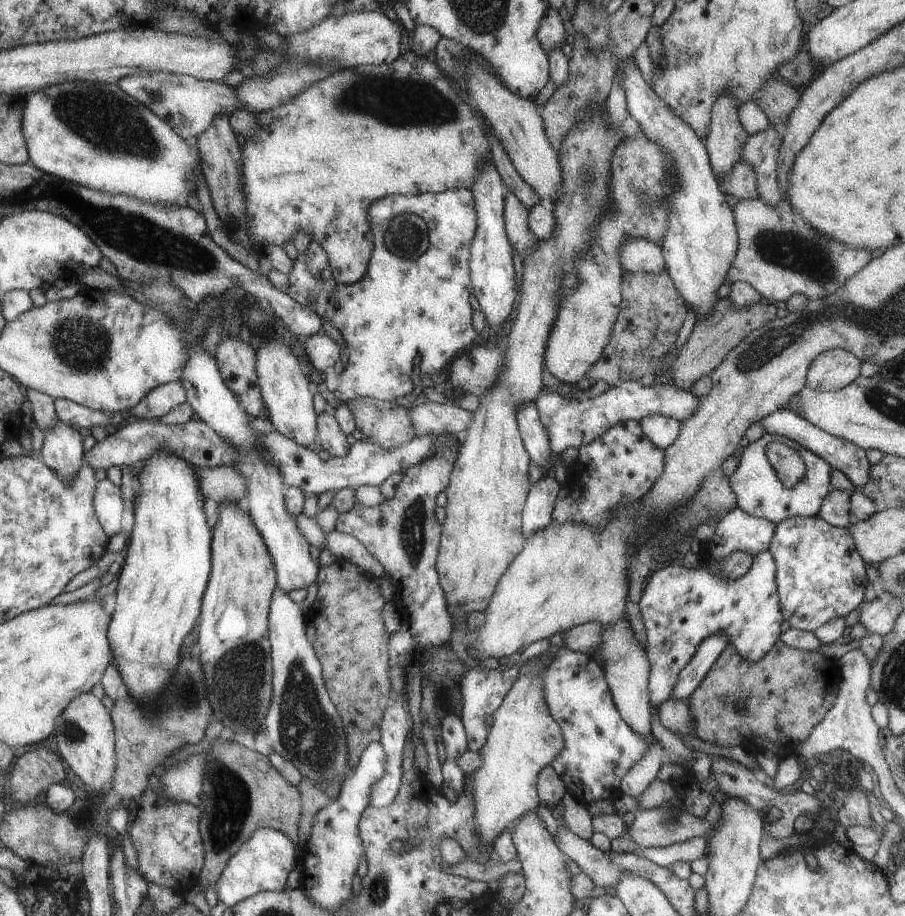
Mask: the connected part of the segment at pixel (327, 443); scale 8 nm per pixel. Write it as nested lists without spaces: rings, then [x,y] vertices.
[[[323,411],[318,417],[318,430],[320,431],[318,440],[331,457],[342,457],[348,454],[352,444],[347,440],[348,435],[342,432],[335,415]]]

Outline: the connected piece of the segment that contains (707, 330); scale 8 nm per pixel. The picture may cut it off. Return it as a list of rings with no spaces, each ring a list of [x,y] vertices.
[[[728,296],[721,298],[714,309],[714,314],[710,314],[708,318],[700,318],[695,322],[690,338],[681,348],[678,356],[674,358],[672,373],[672,382],[678,388],[690,390],[694,386],[694,382],[700,380],[702,376],[710,376],[714,368],[718,368],[724,357],[757,328],[764,326],[770,320],[774,320],[774,306],[766,306],[756,302],[754,306],[750,304],[748,308],[734,308],[728,300]]]

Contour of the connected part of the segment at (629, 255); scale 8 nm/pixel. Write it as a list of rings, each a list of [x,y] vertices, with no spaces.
[[[630,238],[622,249],[621,262],[625,272],[660,274],[667,268],[660,246],[646,238]]]

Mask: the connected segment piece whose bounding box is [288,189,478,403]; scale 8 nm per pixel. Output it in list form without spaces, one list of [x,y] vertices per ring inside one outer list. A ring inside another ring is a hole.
[[[448,189],[441,193],[389,195],[378,198],[370,206],[369,219],[374,237],[373,256],[369,260],[368,272],[354,284],[342,284],[334,278],[334,266],[329,252],[321,243],[310,240],[307,250],[299,253],[288,274],[290,288],[288,294],[301,305],[311,306],[321,318],[332,322],[340,330],[350,352],[348,363],[340,373],[335,397],[343,403],[354,398],[375,398],[393,402],[398,396],[408,396],[415,387],[412,383],[414,364],[420,358],[423,375],[434,376],[452,364],[462,353],[468,353],[478,338],[476,328],[472,328],[472,308],[470,308],[470,244],[477,232],[477,210],[470,189]],[[398,213],[416,213],[429,226],[429,246],[418,260],[398,258],[385,245],[385,229]]]

